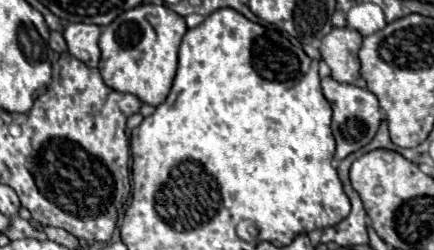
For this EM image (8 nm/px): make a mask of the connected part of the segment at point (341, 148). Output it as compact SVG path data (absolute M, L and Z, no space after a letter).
M332 78L322 80L322 90L334 112L334 116L332 116L332 134L336 138L334 158L344 160L348 154L360 150L364 144L368 144L374 138L374 134L380 126L380 120L382 120L378 98L372 92L368 92L366 88L352 86L352 84L340 84Z

